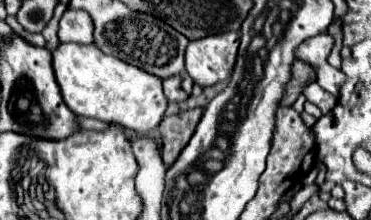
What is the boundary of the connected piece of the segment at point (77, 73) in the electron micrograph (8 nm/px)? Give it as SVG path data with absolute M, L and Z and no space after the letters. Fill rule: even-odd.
M59 44L59 48L53 52L53 70L65 104L77 116L115 122L141 134L157 130L165 116L169 102L163 94L161 80L141 68L133 68L131 64L121 62L115 56L103 54L93 44Z

